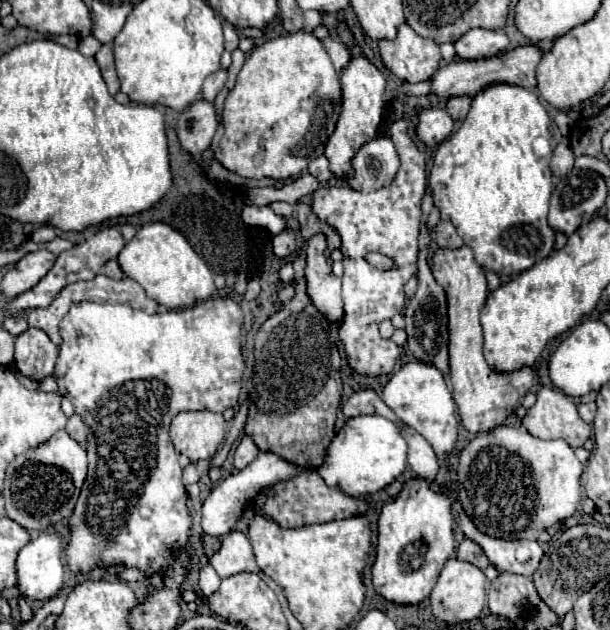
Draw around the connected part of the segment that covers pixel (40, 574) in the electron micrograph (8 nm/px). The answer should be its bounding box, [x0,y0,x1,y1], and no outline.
[17,529,63,601]

